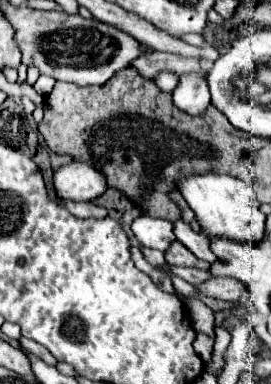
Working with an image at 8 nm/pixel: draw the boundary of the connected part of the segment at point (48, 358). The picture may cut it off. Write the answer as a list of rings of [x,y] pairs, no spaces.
[[[23,336],[19,339],[19,342],[20,346],[22,346],[24,350],[31,354],[38,354],[38,356],[40,356],[40,358],[42,358],[46,364],[52,364],[52,366],[56,366],[56,364],[58,364],[58,360],[56,360],[56,358],[54,358],[54,356],[52,356],[52,354],[50,354],[46,348],[44,348],[44,346],[40,346],[38,342],[34,342],[34,340],[25,338]]]

